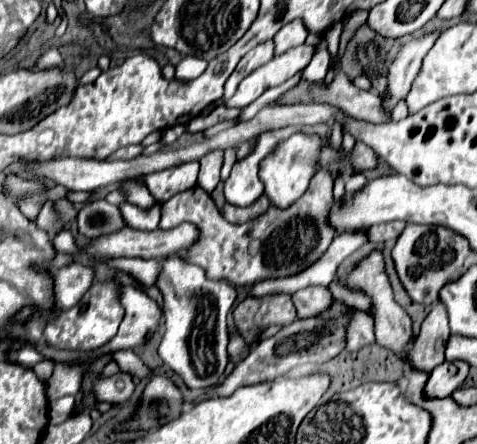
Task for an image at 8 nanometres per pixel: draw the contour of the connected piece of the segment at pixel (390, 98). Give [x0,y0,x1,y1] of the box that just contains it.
[383,30,441,110]

